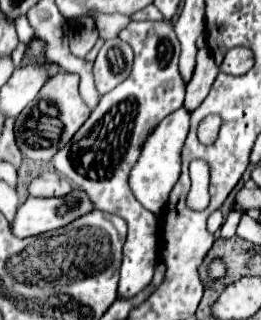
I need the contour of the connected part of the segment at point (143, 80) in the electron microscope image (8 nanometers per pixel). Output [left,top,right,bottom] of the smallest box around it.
[52,21,186,299]

